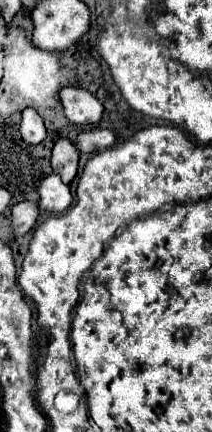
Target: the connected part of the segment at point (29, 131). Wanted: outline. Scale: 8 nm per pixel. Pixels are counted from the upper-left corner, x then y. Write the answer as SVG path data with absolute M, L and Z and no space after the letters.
M26 107L22 111L22 123L20 123L20 133L22 133L22 139L26 143L40 143L44 137L46 137L46 127L44 127L44 121L40 117L40 113L34 109L34 107Z

